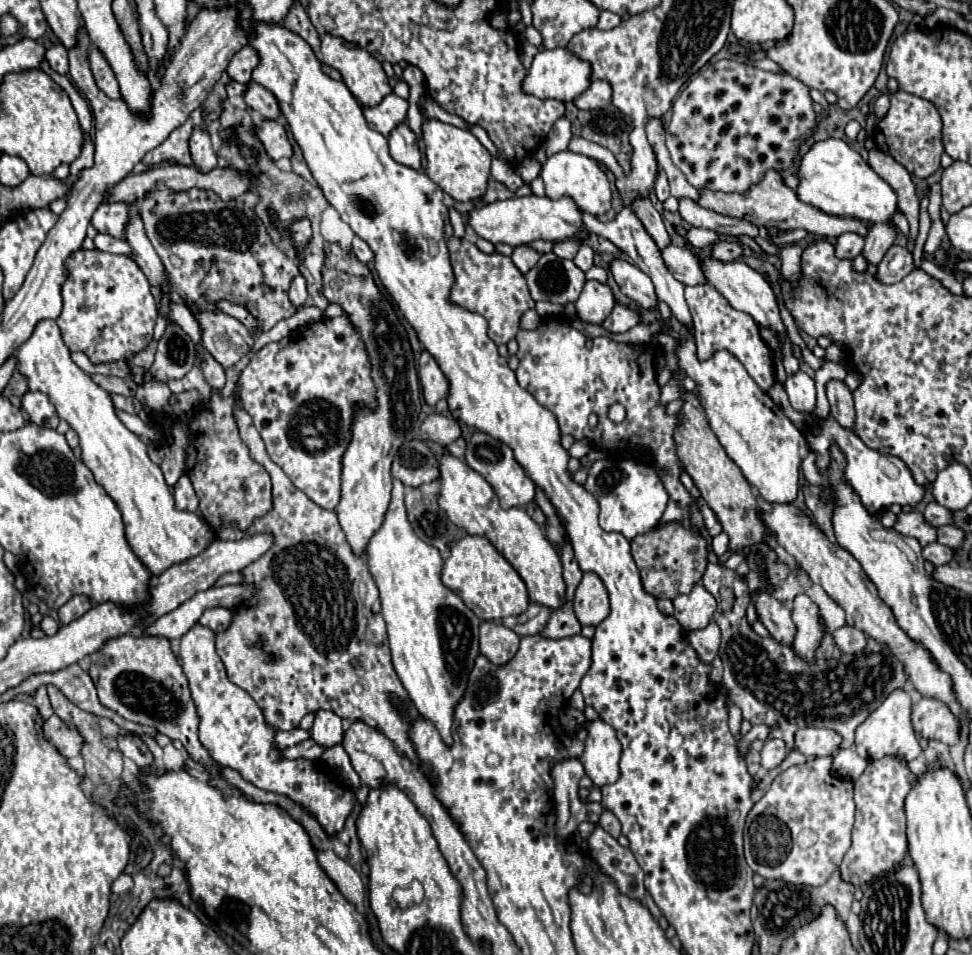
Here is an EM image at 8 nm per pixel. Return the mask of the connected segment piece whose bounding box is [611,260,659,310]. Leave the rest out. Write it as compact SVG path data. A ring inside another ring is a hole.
M615 260L611 264L611 274L615 282L619 284L621 292L629 296L639 308L643 310L655 310L657 308L657 294L653 290L651 278L641 272L637 266L625 262L625 260Z

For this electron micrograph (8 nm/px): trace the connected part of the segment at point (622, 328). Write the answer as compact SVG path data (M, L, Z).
M615 304L609 318L603 322L603 328L607 328L609 332L627 332L637 324L639 324L639 314L637 312L629 310L623 304Z

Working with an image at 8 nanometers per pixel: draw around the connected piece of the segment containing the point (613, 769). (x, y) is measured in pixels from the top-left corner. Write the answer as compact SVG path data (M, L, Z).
M603 720L589 722L589 736L579 760L595 788L603 788L619 778L619 756L621 744L615 736L615 730Z

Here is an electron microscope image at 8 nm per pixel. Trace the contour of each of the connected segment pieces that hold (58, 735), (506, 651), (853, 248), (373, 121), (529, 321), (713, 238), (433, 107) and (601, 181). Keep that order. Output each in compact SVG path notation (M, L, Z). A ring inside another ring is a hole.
M55 714L43 722L43 738L51 746L55 746L57 752L63 754L65 758L77 756L83 744L83 738L79 736L79 732L67 728L67 724L63 724Z
M481 622L479 626L479 652L493 664L507 664L519 650L521 638L507 626L495 622Z
M847 232L847 234L841 234L835 242L835 254L839 258L855 258L863 252L863 246L865 246L865 238L861 234L855 234L855 232Z
M393 92L387 94L377 106L361 106L365 120L369 124L369 128L381 132L383 136L389 136L391 128L395 128L395 124L405 122L407 118L407 100L395 96Z
M527 310L527 312L523 314L523 320L521 320L521 328L523 328L523 330L537 330L539 322L541 322L539 314L537 314L535 310Z
M689 228L689 232L687 232L687 242L693 244L695 248L705 248L705 250L709 250L717 240L719 240L719 234L713 232L713 230Z
M427 96L427 100L421 98L419 106L423 108L423 114L429 116L429 118L437 118L437 120L447 122L447 124L453 124L453 126L457 126L457 128L471 128L471 124L467 124L467 122L465 122L463 118L459 118L457 114L449 114L449 112L445 112L445 110L443 110L431 96Z
M563 150L547 158L541 170L541 178L545 182L545 196L551 200L559 200L563 196L571 198L581 212L589 212L593 216L601 216L611 208L611 184L605 172L599 168L597 160L575 154L571 150Z

